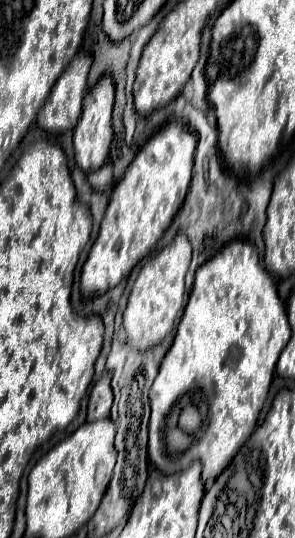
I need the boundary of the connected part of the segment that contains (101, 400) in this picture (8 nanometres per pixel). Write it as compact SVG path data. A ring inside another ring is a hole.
M104 373L92 387L90 397L88 397L88 421L98 421L106 419L110 415L112 407L112 373Z

